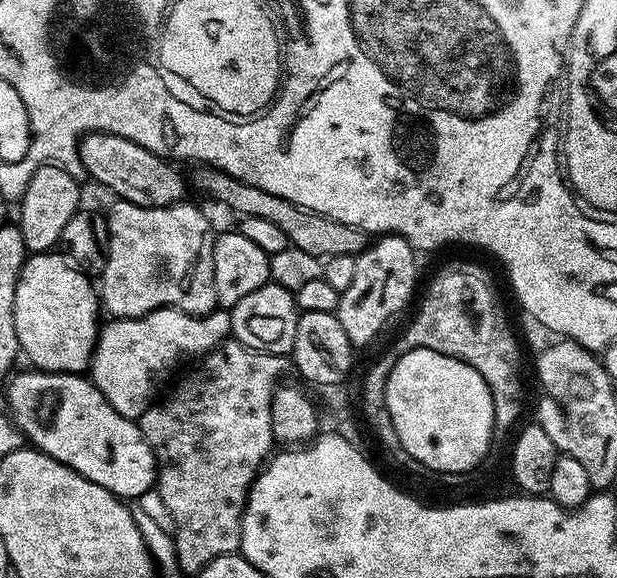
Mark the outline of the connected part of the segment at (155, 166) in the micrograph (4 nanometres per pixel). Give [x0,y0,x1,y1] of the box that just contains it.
[79,132,187,208]

